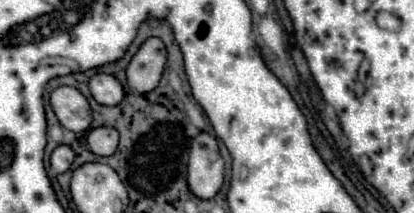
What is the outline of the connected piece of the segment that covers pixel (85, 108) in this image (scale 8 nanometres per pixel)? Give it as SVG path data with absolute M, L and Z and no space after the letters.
M58 87L50 95L52 109L58 121L76 133L88 131L92 123L92 109L88 99L76 87Z

